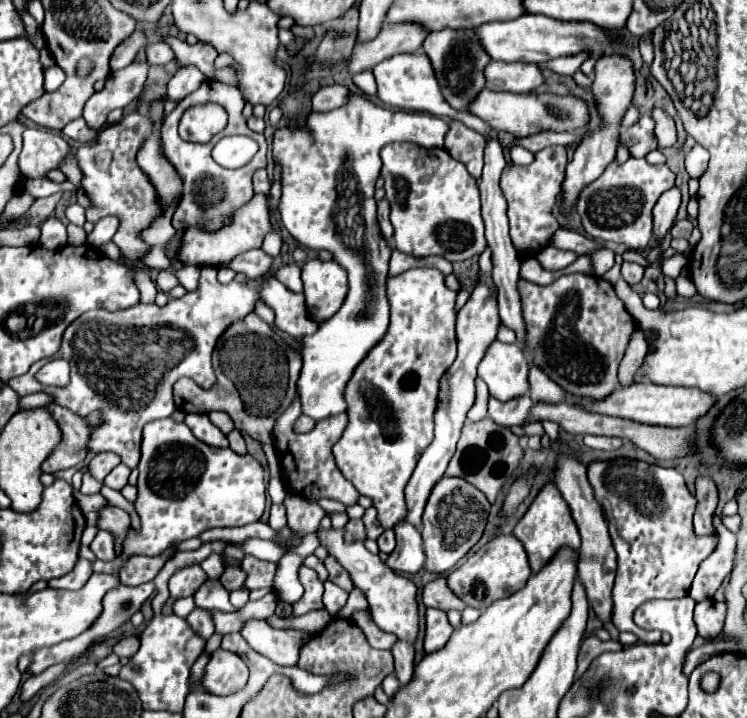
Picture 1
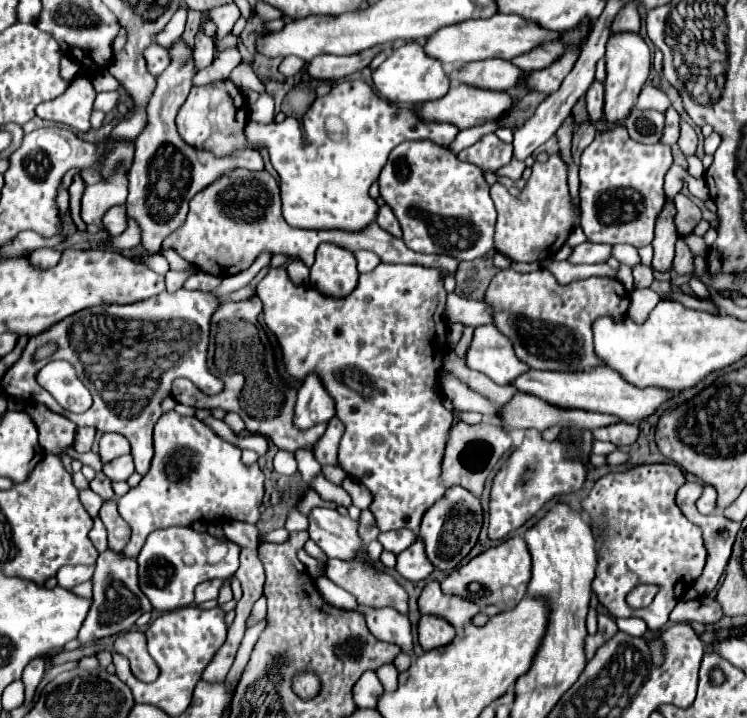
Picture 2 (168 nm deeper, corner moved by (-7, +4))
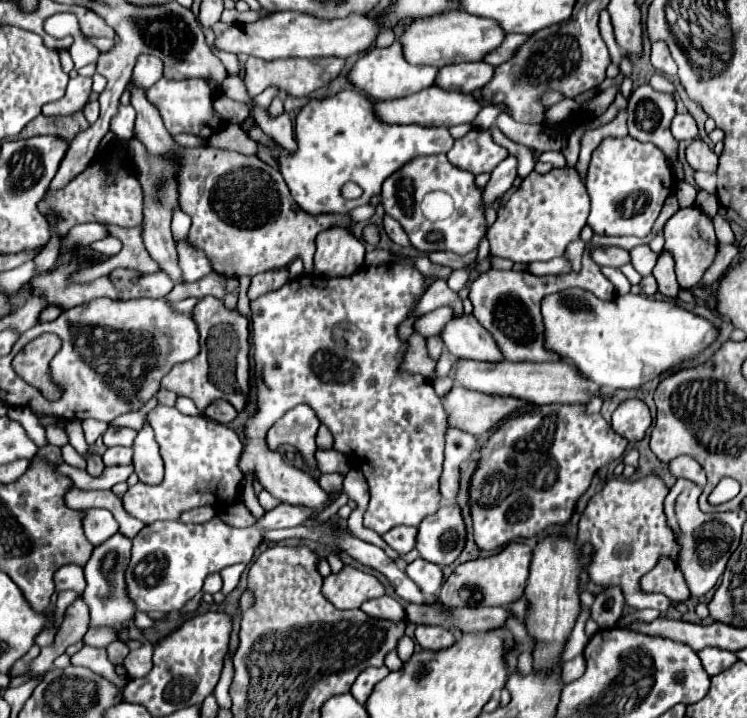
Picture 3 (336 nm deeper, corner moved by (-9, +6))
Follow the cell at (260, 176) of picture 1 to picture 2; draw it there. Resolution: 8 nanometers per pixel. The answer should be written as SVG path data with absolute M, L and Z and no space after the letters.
M176 42L170 48L170 66L156 79L156 87L146 107L148 123L135 140L135 152L132 167L128 172L128 200L126 210L142 230L142 244L150 252L160 252L162 240L174 232L188 214L188 202L194 194L210 186L218 174L232 170L236 166L260 172L264 170L264 160L260 152L242 150L236 158L214 158L210 152L198 152L190 148L176 132L176 112L186 100L192 88L194 64L192 50Z

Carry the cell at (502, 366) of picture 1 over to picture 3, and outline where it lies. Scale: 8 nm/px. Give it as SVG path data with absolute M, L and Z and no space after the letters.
M462 314L452 318L440 332L444 348L454 358L470 358L470 360L502 360L500 348L496 346L490 332L486 332L480 322L472 314Z

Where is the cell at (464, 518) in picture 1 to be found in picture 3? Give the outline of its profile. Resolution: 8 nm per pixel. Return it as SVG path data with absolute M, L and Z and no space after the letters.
M458 506L440 508L418 526L416 550L420 558L438 566L452 564L464 548L464 520Z

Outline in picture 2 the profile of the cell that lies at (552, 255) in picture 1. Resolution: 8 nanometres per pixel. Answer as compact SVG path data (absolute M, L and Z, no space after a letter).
M582 242L580 246L576 246L572 250L568 262L572 262L572 264L598 264L598 262L606 262L606 258L610 258L610 250L612 250L612 246L608 246L608 244Z

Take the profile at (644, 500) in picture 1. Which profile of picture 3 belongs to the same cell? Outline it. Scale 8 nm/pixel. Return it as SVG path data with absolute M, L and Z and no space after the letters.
M646 476L636 482L614 478L608 480L596 496L592 496L578 522L576 544L590 544L594 550L592 560L586 564L590 580L600 584L602 588L622 586L626 604L636 610L656 608L660 612L666 612L666 608L672 604L668 596L650 594L640 588L640 578L656 566L662 554L676 558L678 552L678 544L664 518L662 504L666 494L668 488L658 476Z

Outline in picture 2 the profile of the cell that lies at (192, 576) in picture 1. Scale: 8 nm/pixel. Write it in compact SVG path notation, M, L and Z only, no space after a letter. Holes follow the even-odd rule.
M172 526L172 528L164 528L164 530L156 530L146 538L146 544L138 556L138 574L140 574L140 588L150 600L153 609L159 612L170 612L170 610L178 610L184 608L188 604L194 602L194 588L200 582L212 580L212 578L220 578L226 580L230 576L234 576L234 572L238 570L238 554L240 548L230 542L230 540L216 540L214 536L210 536L208 532L196 532L188 526ZM155 558L163 558L162 574L164 574L164 582L160 586L155 587L150 583L148 567Z

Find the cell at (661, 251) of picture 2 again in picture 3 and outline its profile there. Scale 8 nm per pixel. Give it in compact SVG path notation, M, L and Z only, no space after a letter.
M662 252L658 256L658 264L654 268L654 278L658 282L658 292L668 296L668 298L676 298L680 292L680 286L676 282L674 276L674 260L668 252Z

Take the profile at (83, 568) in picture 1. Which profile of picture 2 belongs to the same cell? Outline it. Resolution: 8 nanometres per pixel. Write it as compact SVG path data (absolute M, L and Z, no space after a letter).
M64 566L56 574L58 586L62 586L66 590L72 590L74 586L90 580L92 578L92 570L94 570L94 566Z

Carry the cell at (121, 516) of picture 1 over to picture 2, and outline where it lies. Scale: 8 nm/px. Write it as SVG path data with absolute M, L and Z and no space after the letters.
M96 474L96 478L90 482L92 492L96 492L104 502L114 500L114 490L112 490L112 482L106 474Z

